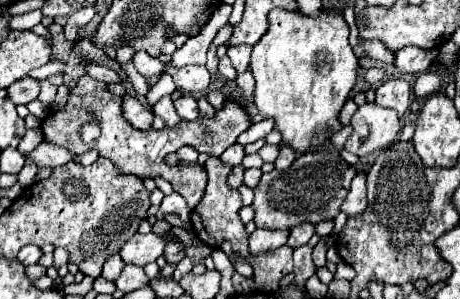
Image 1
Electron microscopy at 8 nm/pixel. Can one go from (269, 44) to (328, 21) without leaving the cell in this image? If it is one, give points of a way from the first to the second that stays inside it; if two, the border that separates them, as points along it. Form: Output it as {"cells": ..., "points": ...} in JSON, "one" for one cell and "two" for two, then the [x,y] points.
{"cells":"one","points":[[306,49]]}

